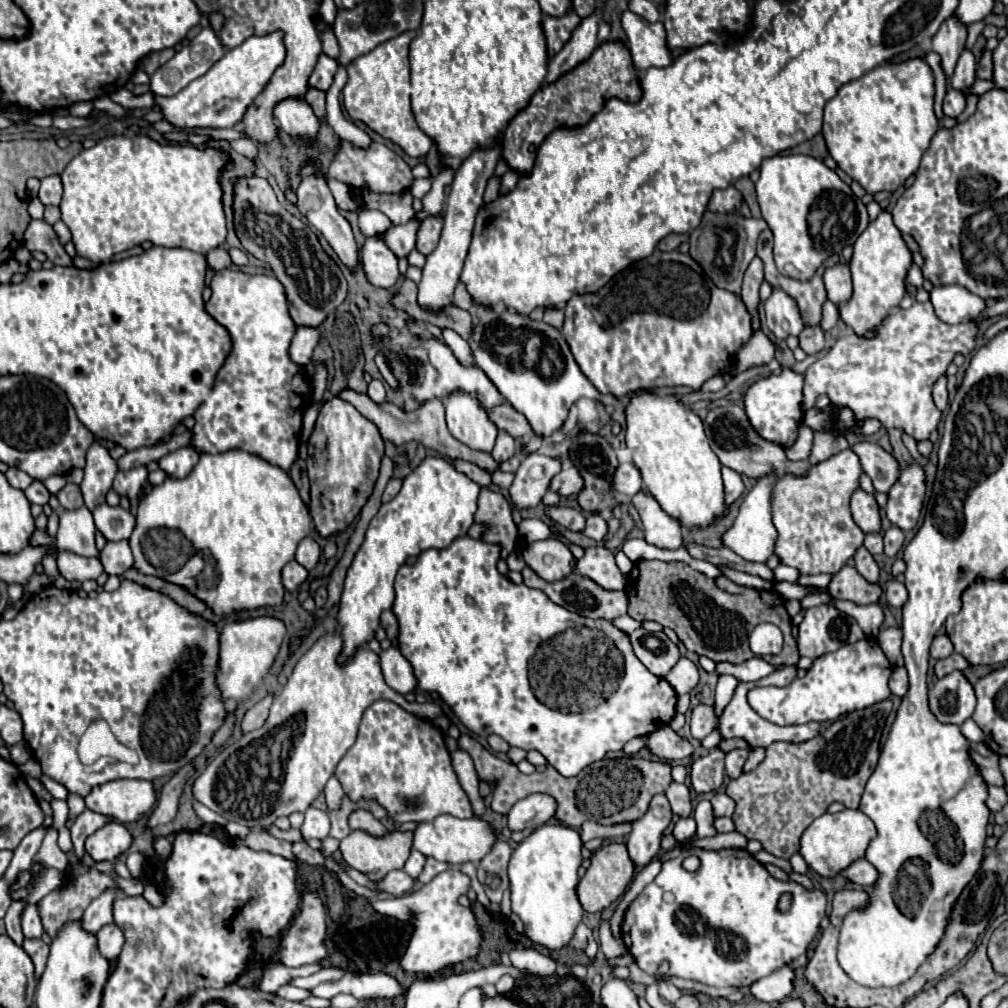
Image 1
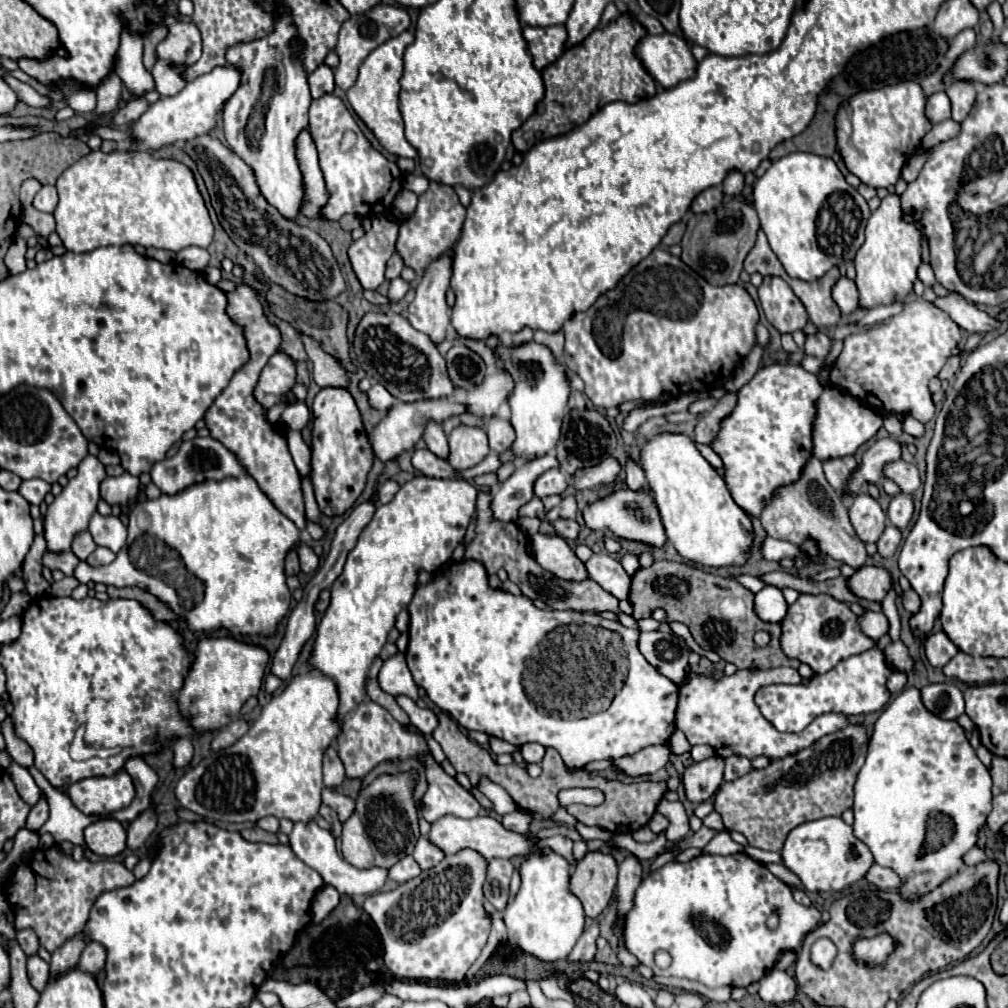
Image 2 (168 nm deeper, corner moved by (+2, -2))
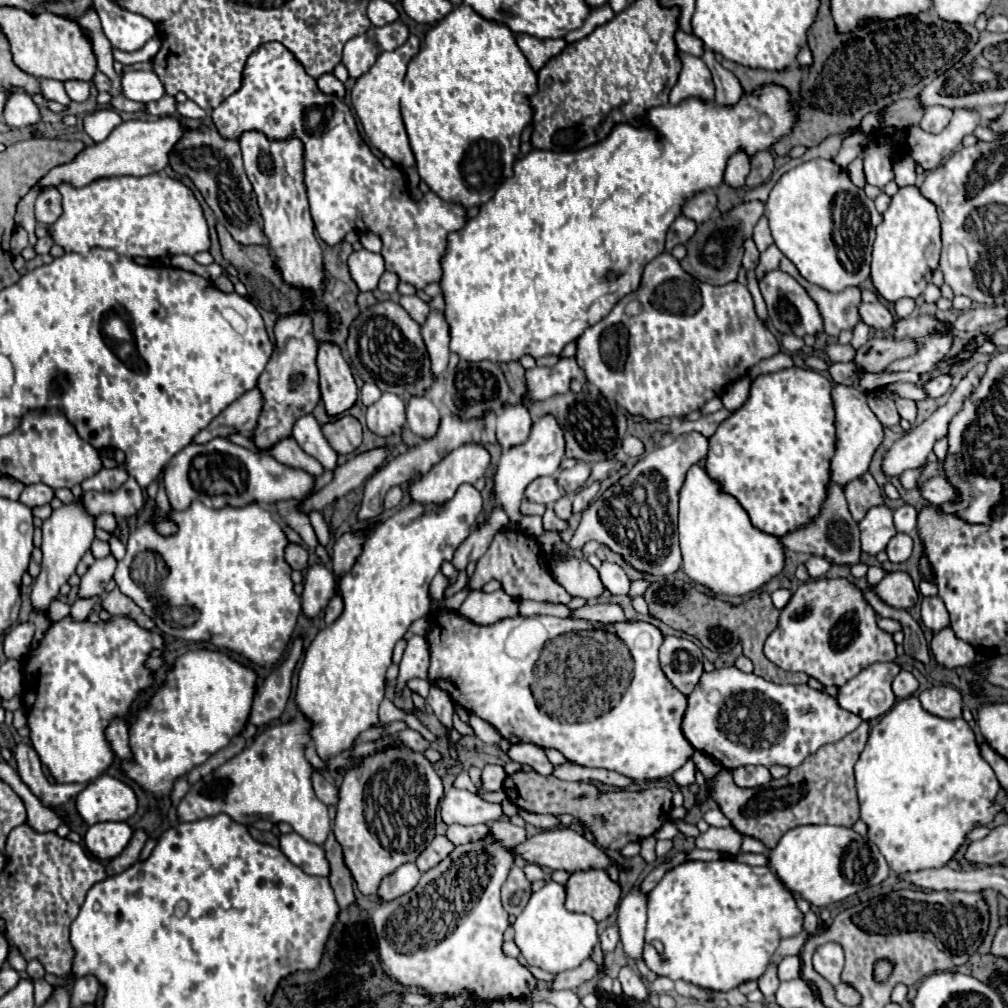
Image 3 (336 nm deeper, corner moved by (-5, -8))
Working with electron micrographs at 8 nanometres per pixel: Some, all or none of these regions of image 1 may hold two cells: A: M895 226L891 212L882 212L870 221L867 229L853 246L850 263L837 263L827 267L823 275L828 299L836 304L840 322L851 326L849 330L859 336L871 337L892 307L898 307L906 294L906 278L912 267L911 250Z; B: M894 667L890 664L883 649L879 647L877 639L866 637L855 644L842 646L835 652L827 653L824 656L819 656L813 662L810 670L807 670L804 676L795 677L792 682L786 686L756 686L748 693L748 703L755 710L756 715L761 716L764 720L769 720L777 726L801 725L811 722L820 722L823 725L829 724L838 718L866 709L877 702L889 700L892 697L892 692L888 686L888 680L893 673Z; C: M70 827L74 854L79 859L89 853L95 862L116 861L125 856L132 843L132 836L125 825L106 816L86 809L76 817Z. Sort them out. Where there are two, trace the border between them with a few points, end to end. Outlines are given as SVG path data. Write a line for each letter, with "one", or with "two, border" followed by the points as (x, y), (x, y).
A: two, border (848, 264), (852, 293), (838, 307)
B: one
C: two, border (113, 821), (111, 820), (97, 828), (85, 839), (83, 849), (86, 852)

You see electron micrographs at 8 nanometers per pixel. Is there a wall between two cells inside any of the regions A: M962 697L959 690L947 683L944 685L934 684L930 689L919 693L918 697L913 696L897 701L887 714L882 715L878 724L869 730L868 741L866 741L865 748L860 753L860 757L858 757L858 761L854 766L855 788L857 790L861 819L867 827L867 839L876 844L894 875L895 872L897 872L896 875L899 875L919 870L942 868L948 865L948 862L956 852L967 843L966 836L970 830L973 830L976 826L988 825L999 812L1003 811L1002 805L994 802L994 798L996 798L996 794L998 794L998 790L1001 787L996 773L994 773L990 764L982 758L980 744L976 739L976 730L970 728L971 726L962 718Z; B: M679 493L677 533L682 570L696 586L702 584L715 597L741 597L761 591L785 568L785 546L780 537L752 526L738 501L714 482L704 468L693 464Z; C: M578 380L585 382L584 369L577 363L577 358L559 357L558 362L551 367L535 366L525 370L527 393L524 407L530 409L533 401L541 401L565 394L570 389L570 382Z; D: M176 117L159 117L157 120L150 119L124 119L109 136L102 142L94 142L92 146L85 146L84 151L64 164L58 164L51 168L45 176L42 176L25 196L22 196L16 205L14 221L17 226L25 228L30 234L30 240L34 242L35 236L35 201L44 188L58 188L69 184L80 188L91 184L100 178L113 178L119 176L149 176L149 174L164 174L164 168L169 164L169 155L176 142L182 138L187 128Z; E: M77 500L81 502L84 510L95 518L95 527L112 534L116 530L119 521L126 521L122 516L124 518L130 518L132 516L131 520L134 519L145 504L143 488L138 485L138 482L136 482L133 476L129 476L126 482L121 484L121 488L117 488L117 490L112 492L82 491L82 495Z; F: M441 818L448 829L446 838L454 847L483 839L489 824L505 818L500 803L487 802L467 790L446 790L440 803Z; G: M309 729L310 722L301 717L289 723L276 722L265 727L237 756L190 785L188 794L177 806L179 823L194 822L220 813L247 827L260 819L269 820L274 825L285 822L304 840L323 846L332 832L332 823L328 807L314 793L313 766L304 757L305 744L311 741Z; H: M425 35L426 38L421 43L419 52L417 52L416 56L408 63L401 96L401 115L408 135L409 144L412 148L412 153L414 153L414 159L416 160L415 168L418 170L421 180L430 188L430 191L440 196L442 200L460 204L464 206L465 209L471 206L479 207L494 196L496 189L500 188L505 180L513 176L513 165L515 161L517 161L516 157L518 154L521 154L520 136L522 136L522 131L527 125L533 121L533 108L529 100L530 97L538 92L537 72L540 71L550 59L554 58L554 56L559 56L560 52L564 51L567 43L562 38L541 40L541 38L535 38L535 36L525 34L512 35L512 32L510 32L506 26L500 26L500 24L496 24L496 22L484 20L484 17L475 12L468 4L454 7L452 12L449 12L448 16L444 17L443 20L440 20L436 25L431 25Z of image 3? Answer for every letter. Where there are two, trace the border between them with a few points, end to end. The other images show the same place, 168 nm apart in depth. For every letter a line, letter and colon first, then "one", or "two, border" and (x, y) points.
A: two, border (918, 697), (920, 704), (934, 715), (945, 718), (961, 717)
B: one
C: one
D: one
E: two, border (95, 518), (100, 513), (108, 512), (120, 520)
F: two, border (448, 825), (454, 822), (462, 824), (486, 823), (488, 825)
G: one
H: two, border (515, 35), (514, 39), (517, 47), (536, 73)

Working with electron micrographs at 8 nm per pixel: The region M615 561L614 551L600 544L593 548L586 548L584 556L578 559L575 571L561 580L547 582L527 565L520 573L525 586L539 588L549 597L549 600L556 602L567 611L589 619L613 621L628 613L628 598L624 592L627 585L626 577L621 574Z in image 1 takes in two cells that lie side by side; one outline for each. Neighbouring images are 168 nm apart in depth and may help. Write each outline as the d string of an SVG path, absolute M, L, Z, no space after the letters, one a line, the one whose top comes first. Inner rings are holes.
M600 544L585 549L584 556L578 559L575 571L590 578L605 590L624 591L627 585L626 577L621 574L615 561L614 551Z
M525 565L525 568L520 571L522 574L522 583L525 583L525 586L540 589L545 593L549 600L556 602L558 606L567 609L569 612L574 614L579 614L579 616L584 616L589 619L605 619L613 621L619 616L624 616L628 613L628 598L626 592L624 591L611 591L605 590L599 584L581 576L579 572L573 571L568 576L561 580L555 580L555 582L547 582L543 580L539 575Z

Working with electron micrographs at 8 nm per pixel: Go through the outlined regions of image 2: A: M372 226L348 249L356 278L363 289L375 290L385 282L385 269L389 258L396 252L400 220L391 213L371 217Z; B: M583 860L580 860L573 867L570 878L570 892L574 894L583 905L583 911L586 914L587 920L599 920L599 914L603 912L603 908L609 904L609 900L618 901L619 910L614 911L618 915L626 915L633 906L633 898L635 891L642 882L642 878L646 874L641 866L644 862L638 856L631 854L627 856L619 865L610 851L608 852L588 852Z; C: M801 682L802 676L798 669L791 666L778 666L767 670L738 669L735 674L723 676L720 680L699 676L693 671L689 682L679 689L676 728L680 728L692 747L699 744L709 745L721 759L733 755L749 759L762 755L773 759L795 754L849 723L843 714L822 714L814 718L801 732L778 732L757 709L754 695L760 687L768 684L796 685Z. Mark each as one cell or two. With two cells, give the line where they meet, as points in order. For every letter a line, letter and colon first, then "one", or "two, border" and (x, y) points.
A: one
B: two, border (618, 865), (614, 893), (615, 899)
C: one

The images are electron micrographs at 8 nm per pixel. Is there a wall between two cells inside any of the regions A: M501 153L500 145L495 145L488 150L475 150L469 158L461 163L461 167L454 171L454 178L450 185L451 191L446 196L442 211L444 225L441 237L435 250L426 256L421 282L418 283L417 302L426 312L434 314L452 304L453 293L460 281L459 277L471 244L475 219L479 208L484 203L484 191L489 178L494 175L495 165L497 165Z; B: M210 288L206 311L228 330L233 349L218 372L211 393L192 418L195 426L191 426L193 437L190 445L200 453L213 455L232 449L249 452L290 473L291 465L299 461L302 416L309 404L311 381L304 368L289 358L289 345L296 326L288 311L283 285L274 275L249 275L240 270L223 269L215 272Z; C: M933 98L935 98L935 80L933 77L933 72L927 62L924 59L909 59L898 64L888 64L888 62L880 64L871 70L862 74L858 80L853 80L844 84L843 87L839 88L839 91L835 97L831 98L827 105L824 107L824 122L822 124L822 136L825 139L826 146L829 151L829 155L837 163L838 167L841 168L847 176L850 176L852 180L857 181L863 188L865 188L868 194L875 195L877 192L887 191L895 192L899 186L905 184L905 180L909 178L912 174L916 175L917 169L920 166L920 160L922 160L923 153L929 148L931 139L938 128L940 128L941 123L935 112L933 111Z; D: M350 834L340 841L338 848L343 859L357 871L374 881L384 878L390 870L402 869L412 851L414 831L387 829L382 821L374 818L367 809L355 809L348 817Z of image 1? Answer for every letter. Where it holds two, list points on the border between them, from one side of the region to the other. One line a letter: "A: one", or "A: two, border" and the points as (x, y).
A: one
B: one
C: one
D: two, border (350, 831), (353, 829), (363, 829), (372, 835), (382, 835), (388, 831)

